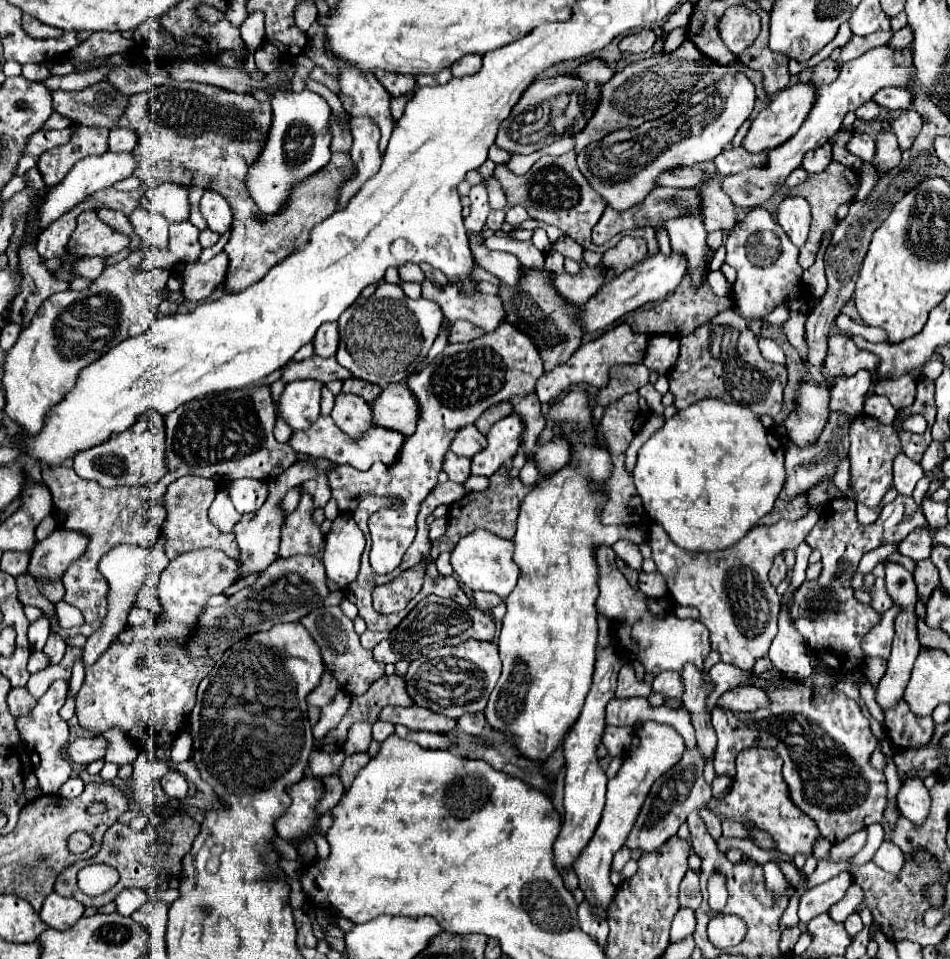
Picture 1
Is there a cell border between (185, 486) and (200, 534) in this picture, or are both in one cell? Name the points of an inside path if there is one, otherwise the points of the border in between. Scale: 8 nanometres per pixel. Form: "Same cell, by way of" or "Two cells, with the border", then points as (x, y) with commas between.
Same cell, by way of (200, 510)

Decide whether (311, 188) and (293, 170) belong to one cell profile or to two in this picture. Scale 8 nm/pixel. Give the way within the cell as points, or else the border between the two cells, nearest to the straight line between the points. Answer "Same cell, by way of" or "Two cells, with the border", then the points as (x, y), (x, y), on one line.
Two cells, with the border (263, 216), (277, 215), (287, 205), (291, 192), (302, 181), (305, 181), (308, 177), (315, 175), (326, 167), (333, 153)

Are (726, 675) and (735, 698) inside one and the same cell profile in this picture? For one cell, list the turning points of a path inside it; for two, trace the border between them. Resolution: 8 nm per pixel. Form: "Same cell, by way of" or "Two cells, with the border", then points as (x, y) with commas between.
Two cells, with the border (717, 706), (716, 701), (719, 699), (719, 696), (722, 696), (727, 690), (742, 685), (747, 685), (749, 682)

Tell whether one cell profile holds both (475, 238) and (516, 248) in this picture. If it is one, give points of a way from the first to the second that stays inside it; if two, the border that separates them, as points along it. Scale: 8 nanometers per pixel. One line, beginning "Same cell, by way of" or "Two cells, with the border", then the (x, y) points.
Two cells, with the border (485, 240), (488, 249), (514, 255), (521, 263), (521, 266)

